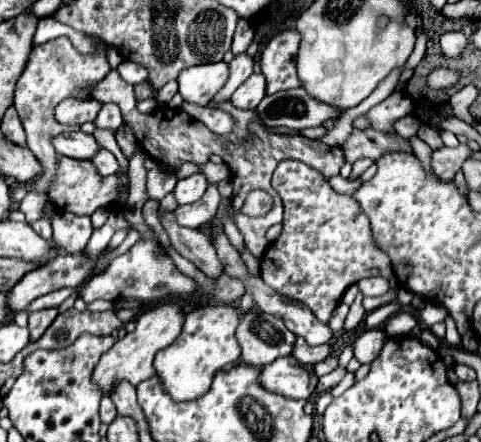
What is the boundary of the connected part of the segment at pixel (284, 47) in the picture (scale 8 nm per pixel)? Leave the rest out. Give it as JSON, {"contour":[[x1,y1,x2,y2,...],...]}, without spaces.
{"contour":[[283,29,265,43,261,51,261,73,267,79,267,95,301,85,295,71,297,43,299,33,295,29]]}

